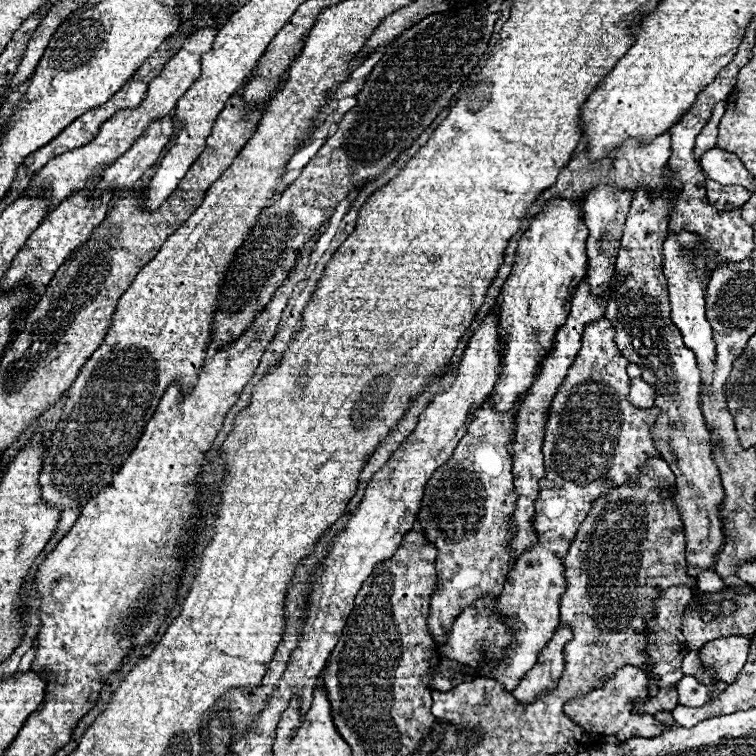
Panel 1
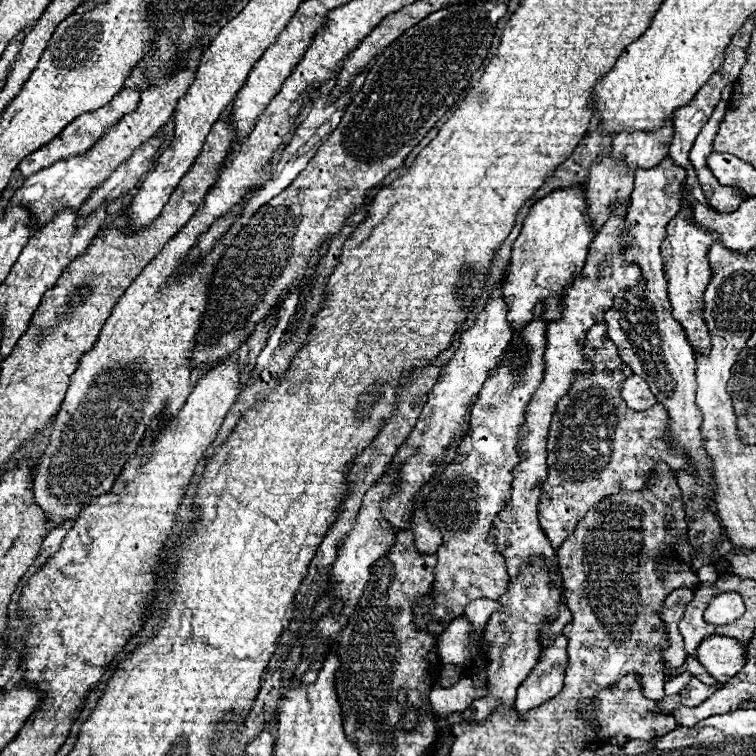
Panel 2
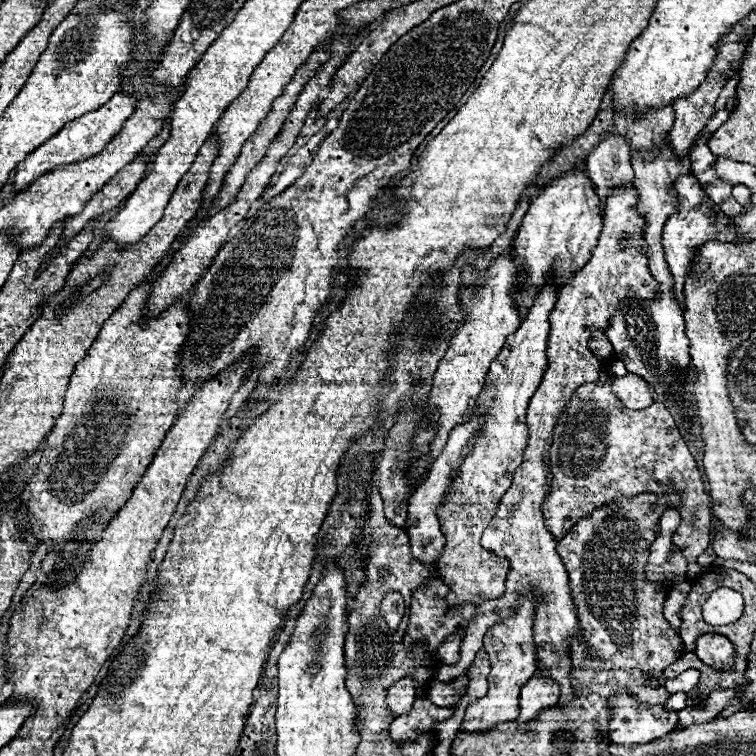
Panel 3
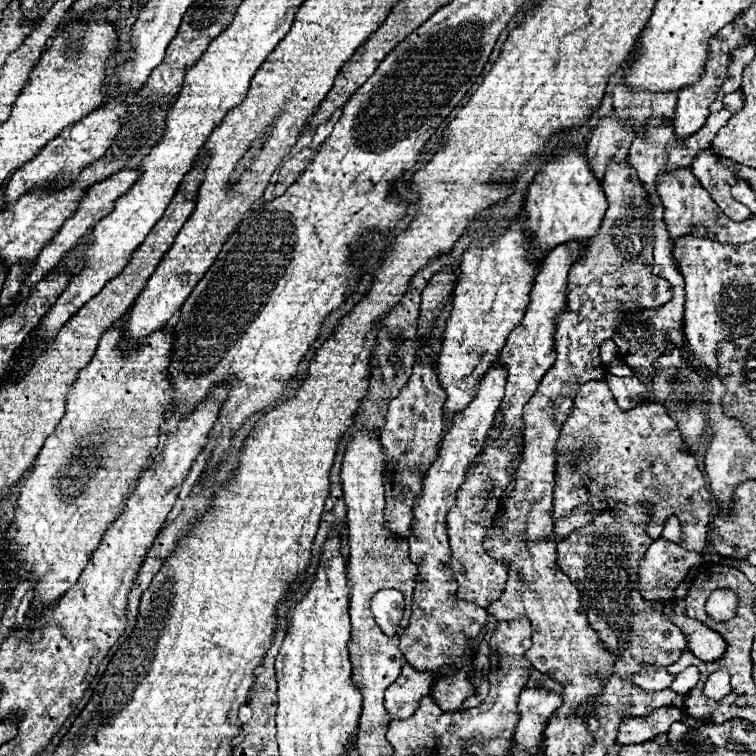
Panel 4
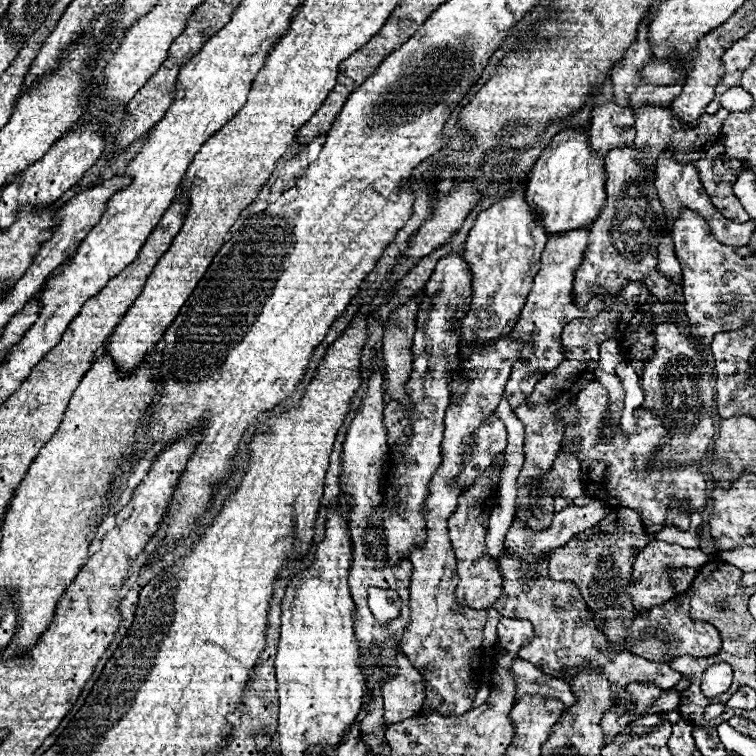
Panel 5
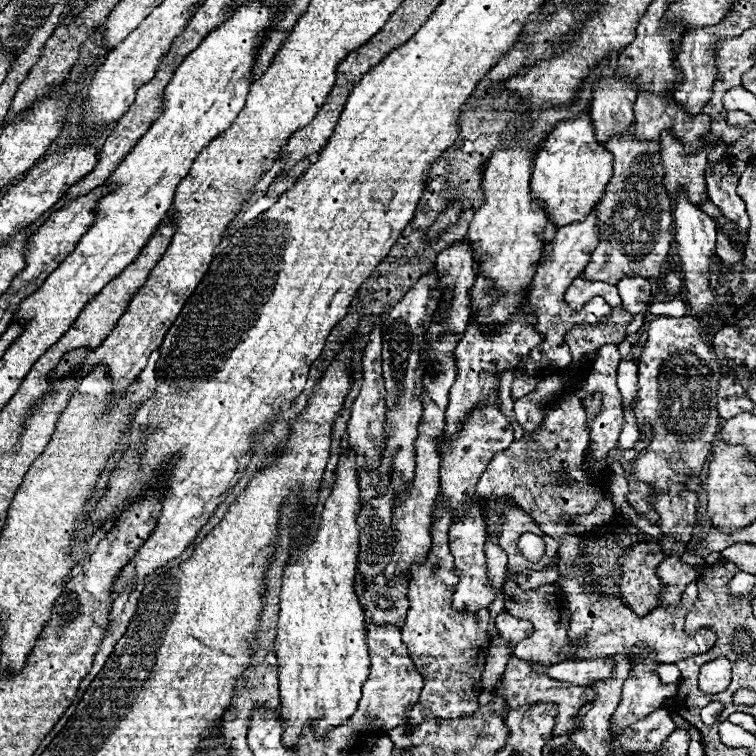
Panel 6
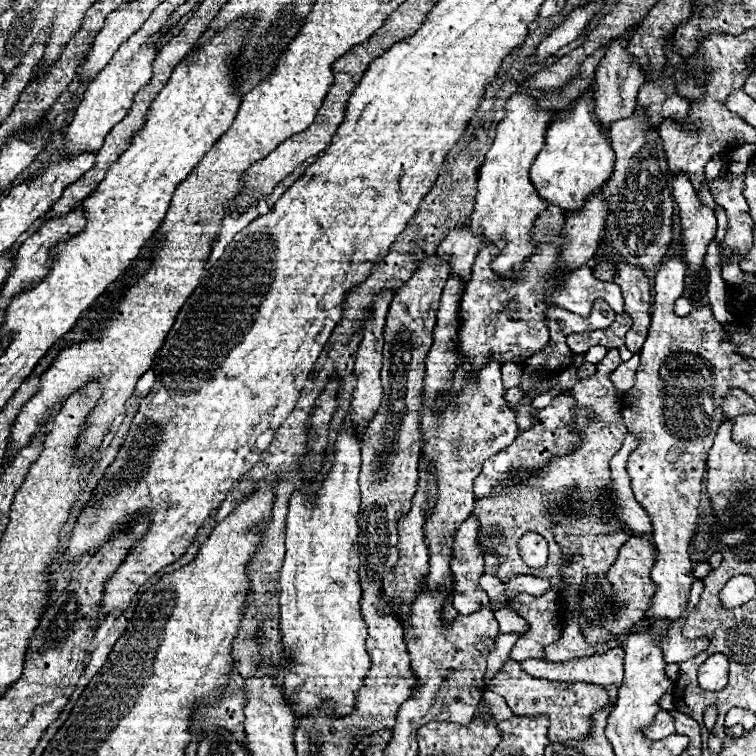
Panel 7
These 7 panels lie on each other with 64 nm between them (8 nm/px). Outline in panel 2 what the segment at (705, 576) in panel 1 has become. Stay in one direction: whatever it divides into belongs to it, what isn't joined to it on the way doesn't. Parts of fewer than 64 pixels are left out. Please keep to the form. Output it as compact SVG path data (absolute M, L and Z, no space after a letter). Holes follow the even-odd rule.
M706 564L706 566L702 566L702 568L698 570L698 580L700 580L702 584L712 586L712 584L718 580L718 574L716 574L716 570L714 570L714 564Z

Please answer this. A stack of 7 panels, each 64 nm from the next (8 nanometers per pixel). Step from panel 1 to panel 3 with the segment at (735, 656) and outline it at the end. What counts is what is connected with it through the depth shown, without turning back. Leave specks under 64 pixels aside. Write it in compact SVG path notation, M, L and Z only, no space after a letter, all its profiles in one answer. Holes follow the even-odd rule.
M704 634L696 642L696 656L720 672L730 672L734 666L734 644L720 634Z

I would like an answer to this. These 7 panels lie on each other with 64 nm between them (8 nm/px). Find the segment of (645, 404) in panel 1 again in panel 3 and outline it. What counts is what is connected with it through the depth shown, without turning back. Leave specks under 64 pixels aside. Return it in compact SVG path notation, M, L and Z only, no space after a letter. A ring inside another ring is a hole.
M628 374L624 378L616 378L612 390L622 400L624 406L634 408L634 410L644 408L642 402L650 402L650 404L654 402L654 394L650 392L650 386L642 378L638 378L636 374Z

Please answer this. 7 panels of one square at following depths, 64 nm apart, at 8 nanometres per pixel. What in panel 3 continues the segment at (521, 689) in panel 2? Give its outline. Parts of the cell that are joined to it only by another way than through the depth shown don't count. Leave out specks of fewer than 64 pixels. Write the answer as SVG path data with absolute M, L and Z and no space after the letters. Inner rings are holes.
M540 670L520 690L520 714L518 714L516 722L526 724L526 722L534 720L534 716L540 710L558 704L558 700L560 700L558 682L552 680L550 674L546 674L544 670Z

